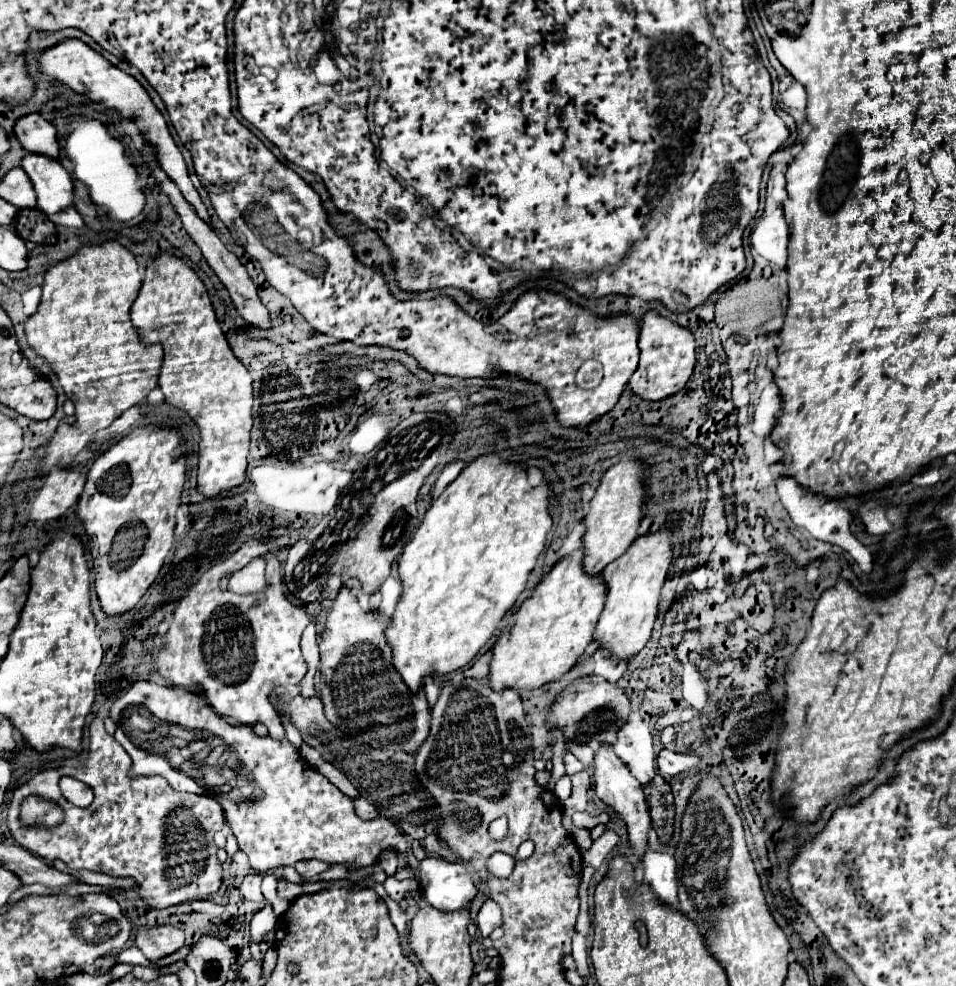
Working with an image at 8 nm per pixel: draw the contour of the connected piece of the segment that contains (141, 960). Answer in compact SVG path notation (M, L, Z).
M136 946L123 949L121 953L117 954L117 961L133 966L153 967L153 963L150 962Z

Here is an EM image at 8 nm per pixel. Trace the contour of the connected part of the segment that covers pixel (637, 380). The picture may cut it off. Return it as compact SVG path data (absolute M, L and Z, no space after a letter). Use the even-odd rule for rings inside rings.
M651 309L641 319L639 349L641 349L639 367L629 381L633 393L649 401L659 401L685 387L695 367L695 337L691 331L687 331L687 327L673 323L671 319Z

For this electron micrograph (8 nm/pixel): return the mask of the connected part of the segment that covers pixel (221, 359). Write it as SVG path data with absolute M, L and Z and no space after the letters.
M159 253L145 269L141 291L131 307L131 321L139 329L145 343L161 343L165 349L163 365L159 371L159 387L165 393L167 403L187 411L199 425L199 471L197 487L205 497L213 497L225 489L237 487L245 481L247 457L249 457L249 431L253 425L253 385L245 365L233 355L225 333L219 327L209 293L197 273L185 265L181 257Z

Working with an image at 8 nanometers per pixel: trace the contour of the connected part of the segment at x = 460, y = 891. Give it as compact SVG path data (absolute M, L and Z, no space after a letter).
M427 855L419 861L419 883L423 899L441 911L457 911L469 907L477 895L477 885L465 863L449 863L443 857Z

